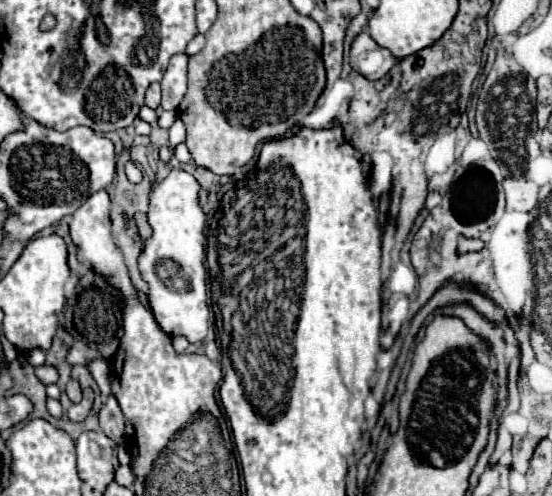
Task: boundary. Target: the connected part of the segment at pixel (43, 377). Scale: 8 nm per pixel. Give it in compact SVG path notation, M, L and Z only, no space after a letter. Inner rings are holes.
M43 365L43 367L37 367L37 379L43 383L43 385L51 385L57 381L57 371L49 365Z

